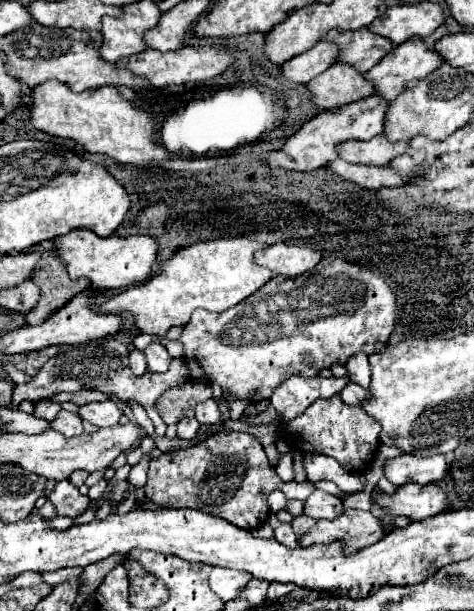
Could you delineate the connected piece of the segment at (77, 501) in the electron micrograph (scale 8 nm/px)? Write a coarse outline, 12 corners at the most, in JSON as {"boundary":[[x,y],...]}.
{"boundary":[[70,480],[58,482],[48,500],[58,516],[86,512],[82,496]]}

